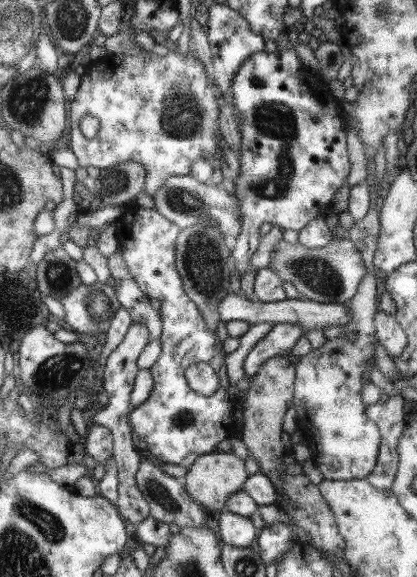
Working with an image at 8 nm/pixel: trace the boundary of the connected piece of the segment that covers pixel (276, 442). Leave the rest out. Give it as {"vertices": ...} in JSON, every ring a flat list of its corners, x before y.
{"vertices":[[281,355,269,358,269,360,261,364,261,369,257,370,257,373,253,376,254,380,249,386,249,390,244,394,245,400,242,405,244,407,244,425,239,434,242,437,243,443,245,443,247,449,251,452,251,456,259,462,259,471,267,475,271,482,273,482,275,492,277,492,276,505,285,511,293,523,307,531,309,538,311,538,308,544,314,549,319,549,320,553,329,554,328,560,333,557,343,559,346,542,339,533,334,513,327,505,325,498,321,495,319,486,313,484,309,478,307,478,305,472,303,472,303,465,295,461,292,453,286,449,281,441,284,415,287,413,287,409,293,407,294,404,294,381,296,376,296,364]]}

